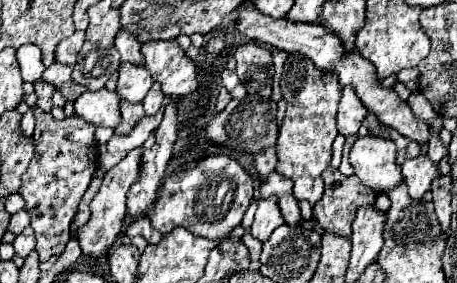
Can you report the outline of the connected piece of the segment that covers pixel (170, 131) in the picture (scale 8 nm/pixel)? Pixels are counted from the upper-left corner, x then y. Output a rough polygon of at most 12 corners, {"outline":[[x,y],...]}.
{"outline":[[165,106],[145,150],[141,178],[127,194],[127,216],[153,206],[177,140],[177,106]]}

